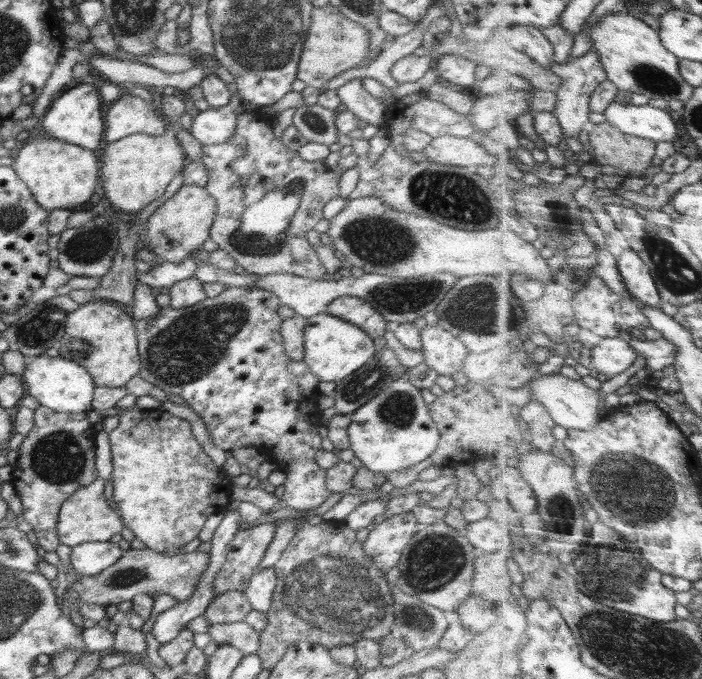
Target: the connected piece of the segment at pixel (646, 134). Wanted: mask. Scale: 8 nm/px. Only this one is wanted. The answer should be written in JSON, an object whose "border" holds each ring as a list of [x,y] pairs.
{"border":[[[636,101],[626,105],[614,102],[605,112],[607,120],[628,134],[660,141],[673,142],[678,138],[678,124],[666,109],[650,104],[639,106]]]}

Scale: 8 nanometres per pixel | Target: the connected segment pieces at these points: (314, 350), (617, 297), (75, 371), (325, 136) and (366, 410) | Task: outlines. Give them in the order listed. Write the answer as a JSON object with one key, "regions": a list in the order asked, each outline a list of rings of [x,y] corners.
{"regions":[[[[326,312],[307,318],[304,352],[303,361],[321,381],[337,382],[364,366],[376,354],[376,347],[373,339],[361,328]]],[[[593,277],[579,293],[574,294],[572,305],[576,322],[582,328],[587,328],[604,338],[620,337],[624,331],[633,332],[633,335],[641,335],[643,330],[653,327],[638,301],[614,292],[600,277]]],[[[47,354],[38,355],[34,361],[25,367],[20,374],[26,386],[26,394],[36,398],[42,406],[56,412],[86,414],[92,408],[92,395],[97,387],[91,374],[79,364],[62,357],[50,357]]],[[[319,104],[301,105],[293,115],[293,125],[307,138],[330,146],[337,142],[338,130],[335,125],[335,111]]],[[[407,375],[394,380],[388,388],[382,388],[349,418],[350,450],[372,472],[386,474],[411,468],[432,456],[439,446],[441,437],[436,422],[430,417],[421,390],[407,379]]]]}

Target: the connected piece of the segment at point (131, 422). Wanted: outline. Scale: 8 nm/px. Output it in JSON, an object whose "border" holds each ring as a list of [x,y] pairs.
{"border":[[[137,407],[123,409],[118,416],[119,424],[109,433],[112,452],[112,484],[114,496],[111,503],[123,523],[140,542],[168,556],[182,554],[180,547],[194,540],[202,530],[208,516],[234,507],[232,500],[233,480],[226,476],[208,457],[192,435],[188,420],[176,418],[162,408],[142,410]]]}

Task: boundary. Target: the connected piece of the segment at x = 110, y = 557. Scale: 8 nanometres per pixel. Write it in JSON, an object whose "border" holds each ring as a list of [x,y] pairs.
{"border":[[[111,541],[83,542],[71,547],[71,567],[74,567],[77,574],[95,576],[116,564],[124,553],[118,543]]]}

